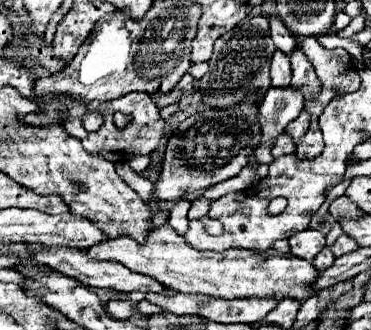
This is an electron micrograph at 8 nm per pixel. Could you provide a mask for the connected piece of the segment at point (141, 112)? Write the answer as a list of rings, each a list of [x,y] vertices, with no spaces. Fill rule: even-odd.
[[[129,93],[121,99],[115,99],[111,103],[99,103],[99,101],[89,101],[87,105],[81,103],[81,101],[67,101],[67,121],[63,121],[61,125],[69,135],[81,139],[83,147],[93,153],[93,155],[101,155],[105,157],[107,161],[111,163],[117,163],[117,161],[129,161],[133,155],[149,155],[159,139],[163,137],[163,129],[165,129],[165,121],[159,117],[159,109],[157,105],[153,103],[151,95],[149,93]],[[79,109],[93,109],[93,111],[99,111],[105,119],[103,127],[97,131],[97,133],[87,133],[81,125],[81,117],[85,113],[79,113]],[[115,111],[123,111],[127,115],[133,117],[133,123],[127,127],[127,129],[117,129],[115,123],[113,123],[113,115]]]

